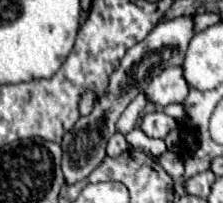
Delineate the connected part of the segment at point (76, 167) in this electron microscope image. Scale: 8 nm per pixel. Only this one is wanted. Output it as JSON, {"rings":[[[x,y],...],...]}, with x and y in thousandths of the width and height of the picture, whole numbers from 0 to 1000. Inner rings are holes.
{"rings":[[[803,84],[803,94],[767,94],[767,103],[740,103],[740,113],[713,113],[659,172],[659,192],[641,192],[632,212],[587,232],[570,251],[570,271],[543,291],[543,320],[498,360],[489,419],[480,419],[471,458],[453,478],[435,478],[399,576],[354,576],[336,626],[283,665],[283,704],[274,704],[274,734],[283,734],[274,833],[283,833],[300,911],[327,911],[345,892],[390,882],[462,803],[462,783],[480,773],[480,754],[471,754],[480,704],[525,655],[525,596],[534,596],[543,557],[570,537],[570,517],[623,458],[650,448],[659,409],[686,379],[704,379],[731,340],[794,330],[794,320],[821,310],[848,192],[865,172],[857,94],[865,84]]]}

